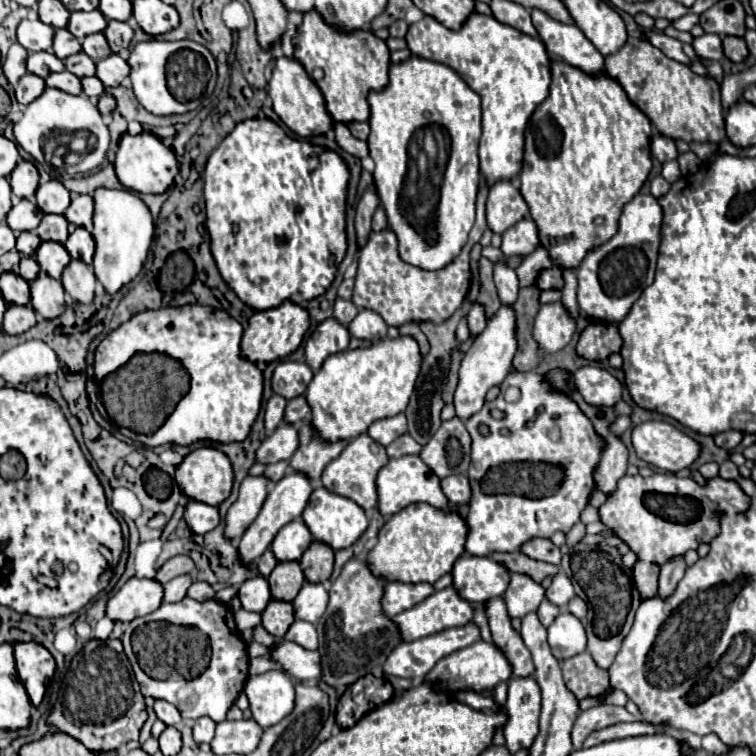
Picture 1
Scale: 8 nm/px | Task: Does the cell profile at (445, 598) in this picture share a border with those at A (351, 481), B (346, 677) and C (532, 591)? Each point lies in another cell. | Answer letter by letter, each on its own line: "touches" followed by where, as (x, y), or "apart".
A: apart
B: touches (397, 627)
C: apart

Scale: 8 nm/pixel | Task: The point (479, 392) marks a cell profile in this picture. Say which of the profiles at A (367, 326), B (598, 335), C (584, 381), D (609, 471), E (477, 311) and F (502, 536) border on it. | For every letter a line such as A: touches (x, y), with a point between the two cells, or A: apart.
A: apart
B: apart
C: apart
D: apart
E: touches (483, 330)
F: touches (477, 412)

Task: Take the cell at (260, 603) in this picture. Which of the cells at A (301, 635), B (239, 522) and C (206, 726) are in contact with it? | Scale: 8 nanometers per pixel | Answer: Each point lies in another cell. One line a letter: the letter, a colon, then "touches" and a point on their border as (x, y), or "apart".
A: apart
B: apart
C: apart

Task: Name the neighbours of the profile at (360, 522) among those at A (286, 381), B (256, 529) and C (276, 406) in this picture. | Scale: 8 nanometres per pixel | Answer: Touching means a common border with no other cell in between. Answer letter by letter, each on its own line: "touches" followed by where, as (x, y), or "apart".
A: apart
B: touches (307, 501)
C: apart

